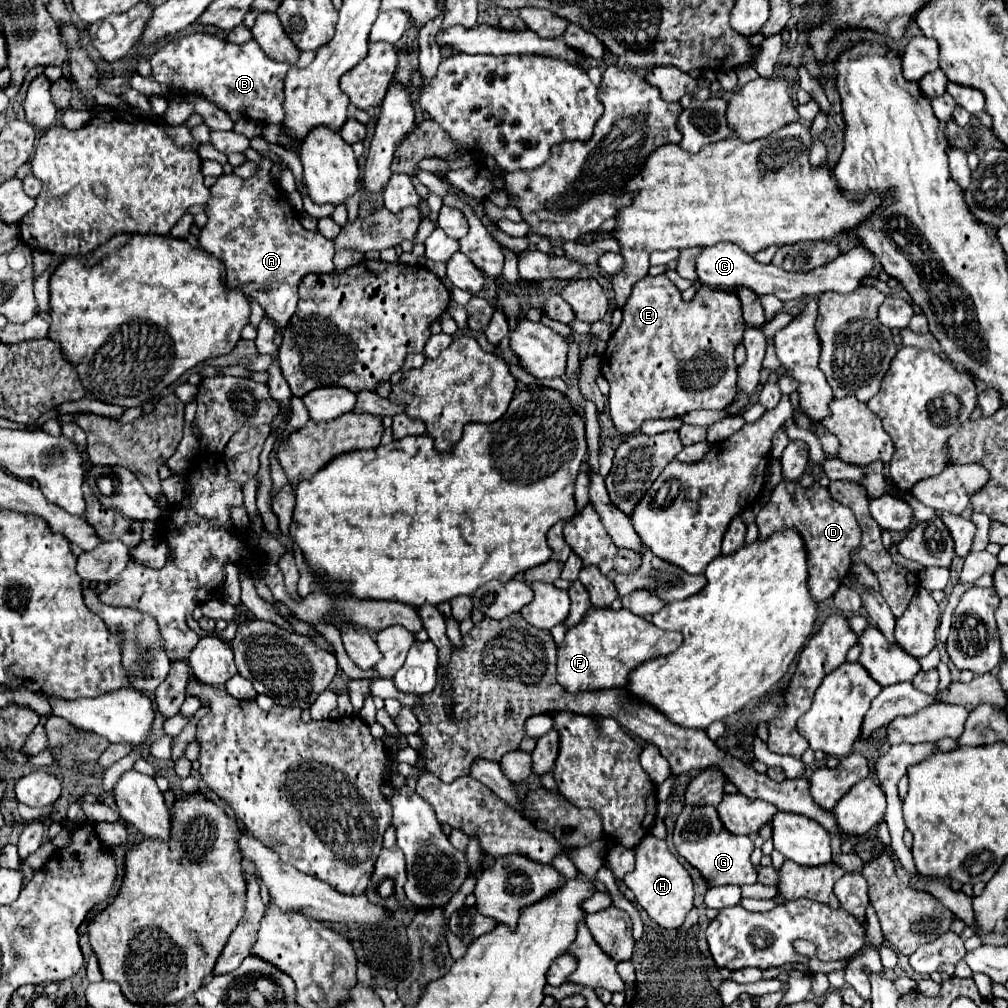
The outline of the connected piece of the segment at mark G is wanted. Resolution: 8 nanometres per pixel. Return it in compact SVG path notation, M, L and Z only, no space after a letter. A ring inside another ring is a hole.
M685 804L675 822L673 844L677 848L677 854L683 856L691 866L695 866L711 886L723 886L723 884L743 886L757 882L755 868L749 862L749 854L755 848L753 840L749 836L731 834L719 820L715 806Z

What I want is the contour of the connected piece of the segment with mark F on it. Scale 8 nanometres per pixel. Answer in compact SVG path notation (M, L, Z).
M589 608L581 622L567 630L557 650L557 682L567 692L625 688L629 674L643 662L671 654L683 642L679 632L659 630L645 618L635 616L627 608Z

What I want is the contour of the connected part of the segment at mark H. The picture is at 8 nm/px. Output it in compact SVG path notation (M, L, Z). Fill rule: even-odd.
M647 834L641 844L635 848L637 864L635 870L629 872L623 882L635 894L637 904L661 926L661 928L679 928L693 908L693 880L689 872L679 864L679 860L669 852L665 840Z

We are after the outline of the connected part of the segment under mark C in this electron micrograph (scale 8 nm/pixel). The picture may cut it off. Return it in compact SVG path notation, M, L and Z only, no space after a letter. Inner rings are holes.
M717 244L713 248L703 248L703 252L697 258L697 276L703 284L713 286L713 288L729 288L729 290L737 286L745 286L757 294L773 294L783 302L791 298L799 298L803 294L815 296L815 294L829 292L829 290L839 292L839 294L853 292L861 284L863 278L873 274L873 270L875 270L875 256L863 244L857 244L855 248L841 254L837 260L833 260L831 264L825 264L805 274L785 272L773 264L759 264L753 260L753 256L749 256L735 244Z

